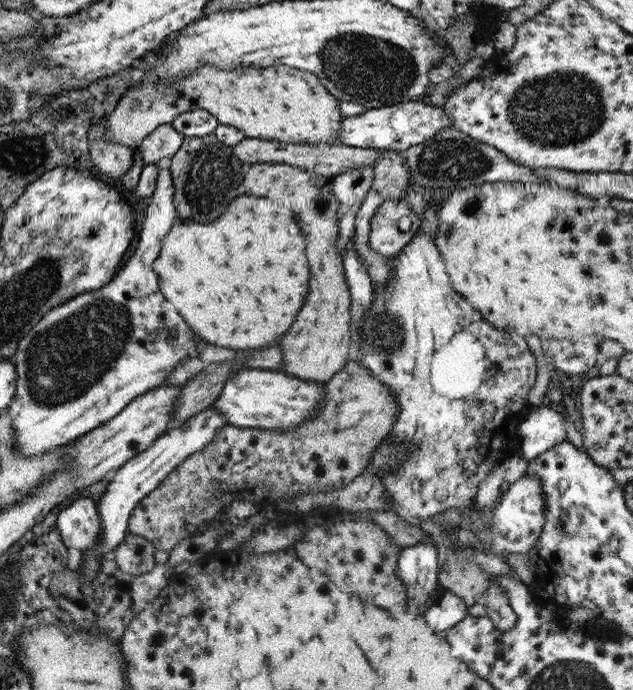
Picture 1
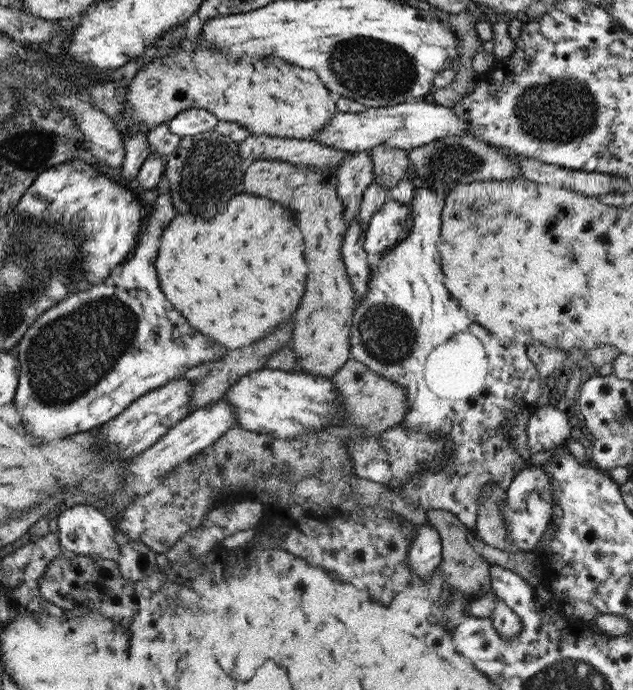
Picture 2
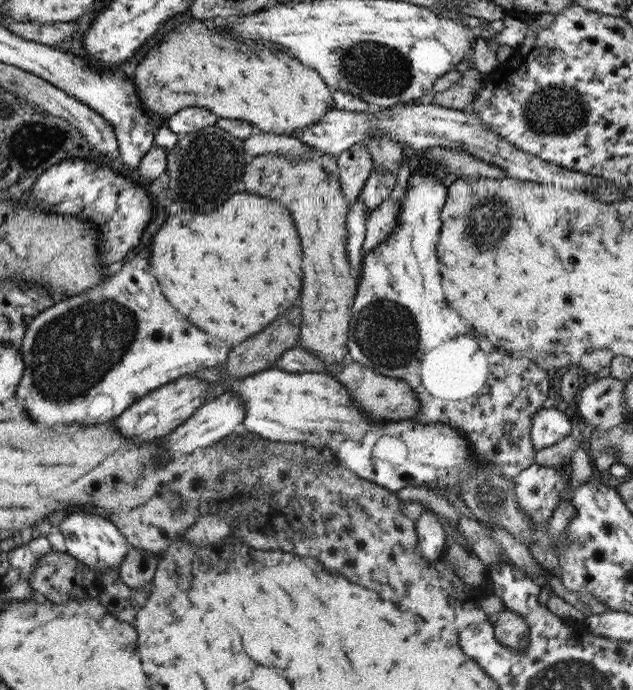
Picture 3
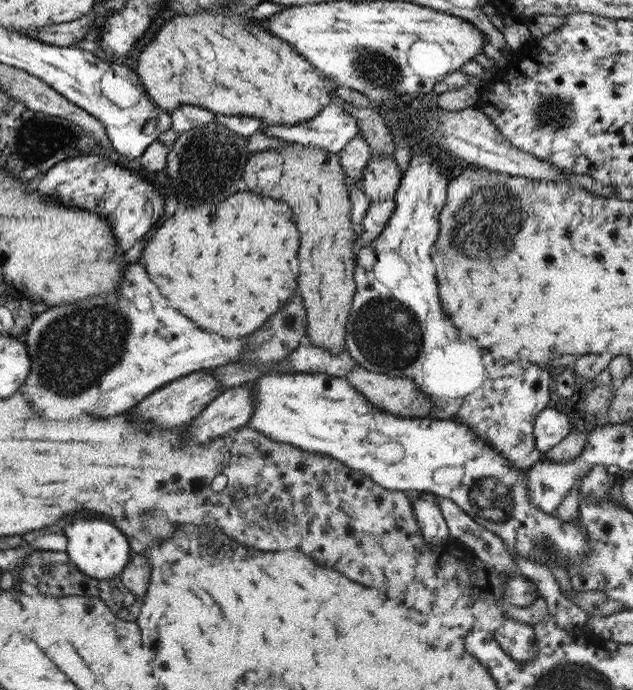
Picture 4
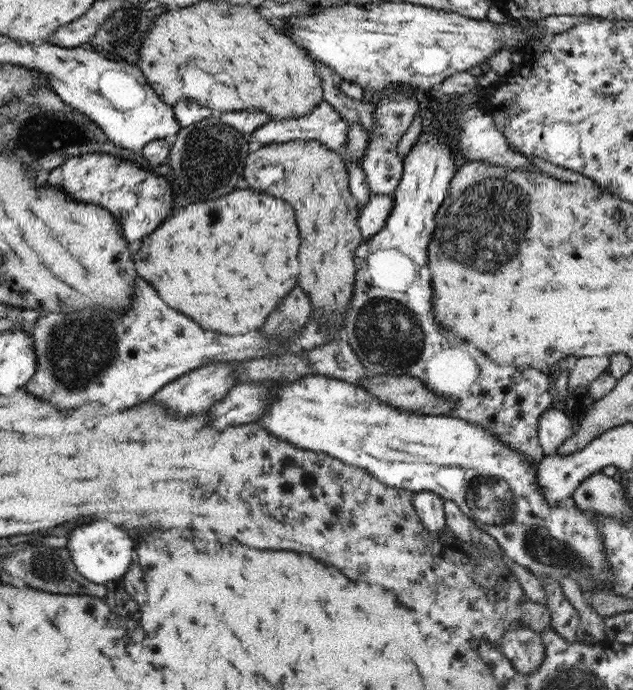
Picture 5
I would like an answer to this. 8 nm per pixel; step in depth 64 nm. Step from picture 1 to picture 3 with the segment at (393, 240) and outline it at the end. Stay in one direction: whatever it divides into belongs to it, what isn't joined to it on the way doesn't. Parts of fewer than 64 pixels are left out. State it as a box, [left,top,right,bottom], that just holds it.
[362,198,399,252]

